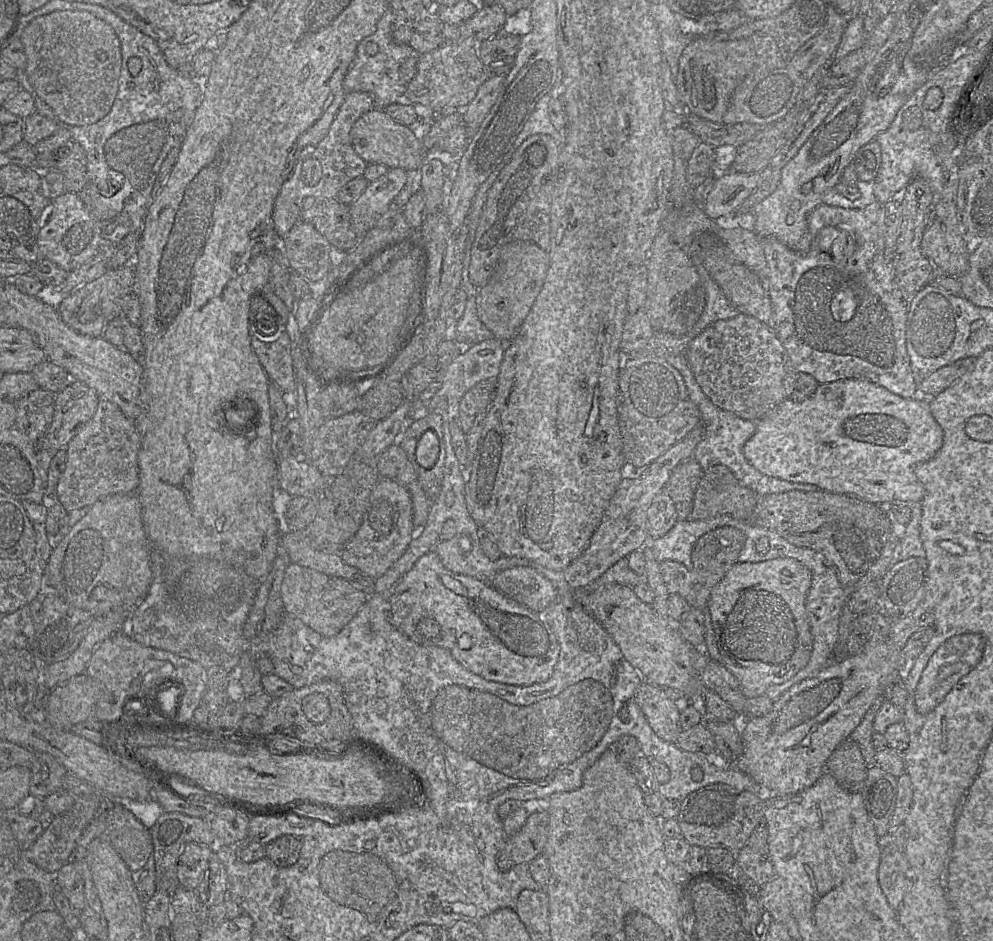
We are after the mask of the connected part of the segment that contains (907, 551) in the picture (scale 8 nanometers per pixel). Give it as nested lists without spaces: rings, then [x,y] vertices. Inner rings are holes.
[[[910,502],[907,505],[911,509],[911,518],[905,527],[903,536],[898,540],[897,558],[895,561],[925,556],[925,550],[920,538],[921,503]]]

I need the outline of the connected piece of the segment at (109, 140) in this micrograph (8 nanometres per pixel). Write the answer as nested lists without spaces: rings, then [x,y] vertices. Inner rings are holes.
[[[83,3],[82,10],[108,23],[120,41],[122,61],[119,86],[110,112],[90,125],[67,124],[38,96],[25,69],[17,69],[16,80],[20,89],[33,97],[36,111],[53,120],[58,127],[67,129],[72,140],[84,149],[86,189],[91,198],[91,215],[99,221],[99,252],[105,253],[109,259],[125,236],[134,232],[141,234],[152,204],[151,192],[156,175],[170,150],[182,145],[196,109],[202,101],[203,86],[202,80],[186,78],[170,67],[154,39],[108,8]],[[132,57],[142,61],[141,71],[136,76],[132,76],[128,69],[128,62]]]

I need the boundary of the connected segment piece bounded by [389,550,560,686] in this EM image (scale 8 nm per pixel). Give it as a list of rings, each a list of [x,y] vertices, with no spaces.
[[[431,550],[421,556],[412,569],[408,571],[392,589],[389,611],[389,622],[400,632],[405,634],[413,642],[422,646],[437,646],[450,651],[455,660],[474,674],[488,681],[494,681],[509,685],[529,686],[536,683],[546,682],[552,675],[554,667],[559,658],[560,645],[549,625],[540,620],[539,614],[519,604],[513,599],[505,596],[490,583],[485,583],[474,577],[454,573],[446,569],[439,555]]]

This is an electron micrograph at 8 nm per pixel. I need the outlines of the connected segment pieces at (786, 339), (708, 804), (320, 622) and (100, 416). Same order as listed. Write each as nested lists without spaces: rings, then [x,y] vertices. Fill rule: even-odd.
[[[875,200],[871,204],[863,208],[845,209],[841,207],[821,204],[817,206],[808,217],[808,227],[811,234],[810,251],[801,255],[790,249],[784,243],[775,237],[763,238],[763,251],[769,267],[768,293],[772,301],[775,321],[775,333],[786,352],[788,353],[792,369],[810,374],[819,384],[826,384],[842,379],[862,379],[870,381],[878,386],[884,387],[890,392],[903,398],[923,399],[920,393],[917,393],[918,383],[915,381],[910,365],[910,358],[906,348],[906,321],[908,312],[908,295],[905,295],[896,282],[896,275],[893,264],[893,256],[885,255],[885,242],[883,237],[883,204]],[[825,227],[834,227],[839,231],[839,237],[836,241],[840,243],[840,247],[848,247],[847,233],[852,236],[856,242],[855,252],[848,259],[841,259],[835,262],[830,253],[823,253],[818,247],[818,233]]]
[[[717,783],[692,792],[684,801],[684,809],[677,817],[684,839],[691,846],[728,848],[736,853],[747,843],[753,831],[764,824],[766,801],[757,795]]]
[[[289,563],[281,585],[281,599],[287,614],[299,618],[308,627],[325,637],[338,634],[368,599],[368,595],[349,581]]]
[[[101,398],[93,417],[69,441],[66,465],[55,498],[65,511],[92,506],[97,500],[116,493],[135,493],[139,486],[138,452],[140,437],[134,420],[127,418],[113,402]]]

